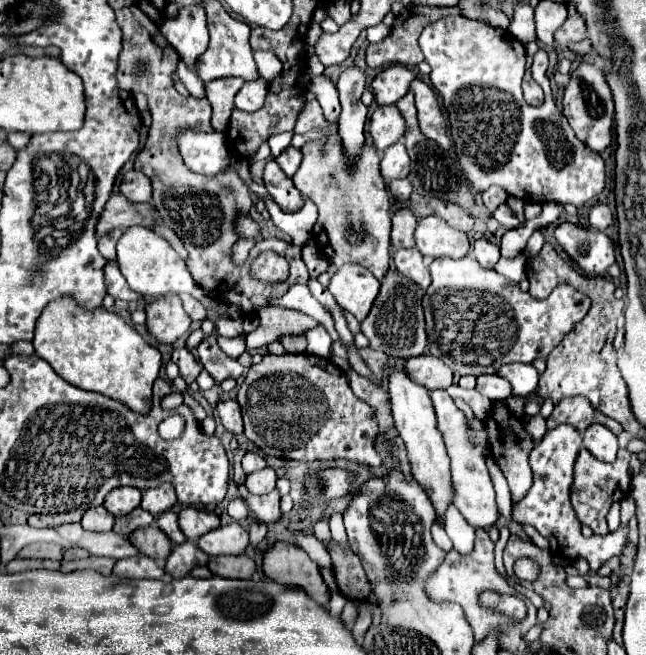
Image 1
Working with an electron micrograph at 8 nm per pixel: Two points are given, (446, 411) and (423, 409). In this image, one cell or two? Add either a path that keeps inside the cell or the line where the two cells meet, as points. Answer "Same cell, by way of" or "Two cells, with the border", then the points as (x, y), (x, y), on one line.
Two cells, with the border (430, 391), (432, 403), (436, 412), (438, 429), (443, 433), (444, 443), (450, 458), (450, 473), (452, 476), (454, 491)

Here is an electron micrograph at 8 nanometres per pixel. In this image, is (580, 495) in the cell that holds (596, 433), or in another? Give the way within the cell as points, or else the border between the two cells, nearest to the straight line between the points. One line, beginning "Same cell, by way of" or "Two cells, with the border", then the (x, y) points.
Two cells, with the border (583, 446), (595, 458), (598, 458), (601, 462), (608, 463), (616, 460), (620, 449)

